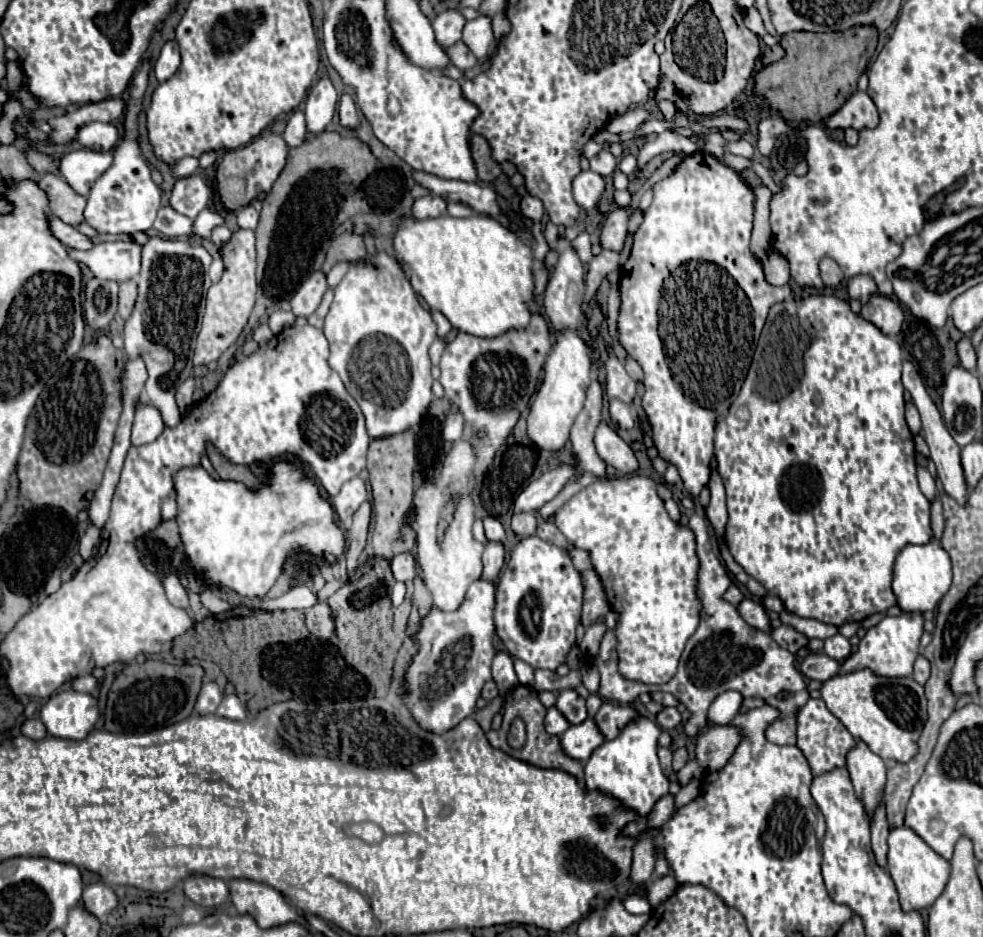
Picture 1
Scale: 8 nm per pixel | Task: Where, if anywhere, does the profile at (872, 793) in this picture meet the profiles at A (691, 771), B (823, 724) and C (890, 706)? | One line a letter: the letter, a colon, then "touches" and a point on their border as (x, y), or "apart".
A: apart
B: touches (849, 751)
C: touches (871, 750)

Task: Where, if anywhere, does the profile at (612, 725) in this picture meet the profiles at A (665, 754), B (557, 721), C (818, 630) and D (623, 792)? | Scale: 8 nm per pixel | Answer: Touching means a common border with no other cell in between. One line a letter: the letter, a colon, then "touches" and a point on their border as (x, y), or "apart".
A: apart
B: apart
C: apart
D: touches (623, 728)

